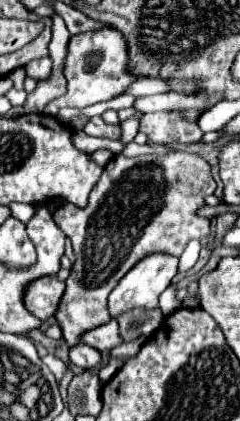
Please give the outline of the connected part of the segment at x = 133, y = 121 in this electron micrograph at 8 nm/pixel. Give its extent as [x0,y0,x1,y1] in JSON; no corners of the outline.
[120,111,142,143]

